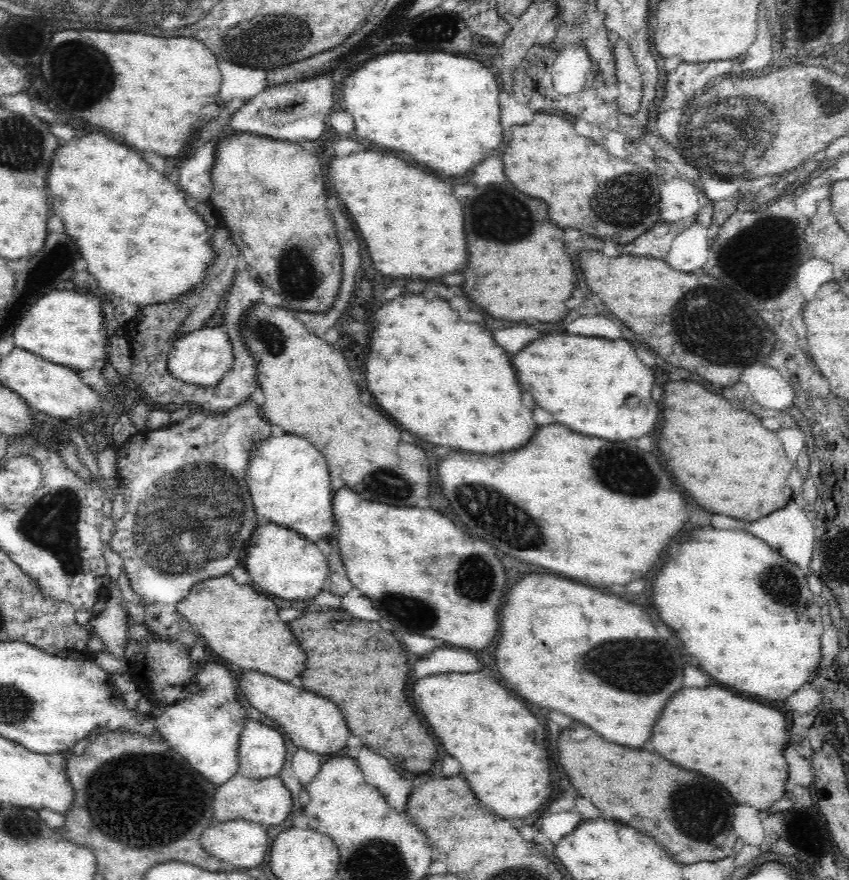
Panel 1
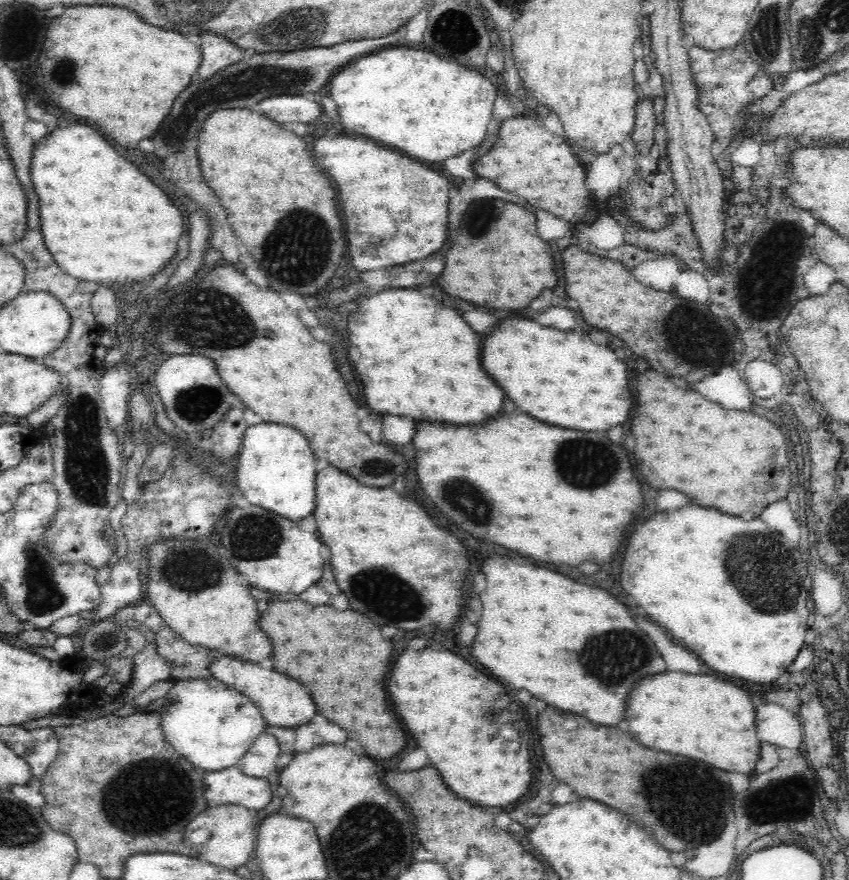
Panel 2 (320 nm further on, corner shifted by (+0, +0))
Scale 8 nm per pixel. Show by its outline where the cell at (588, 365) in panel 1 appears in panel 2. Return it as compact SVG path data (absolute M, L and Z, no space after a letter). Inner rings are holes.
M508 318L482 338L482 364L506 396L540 422L598 432L628 420L632 394L626 386L624 362L610 348L594 344L588 334Z

